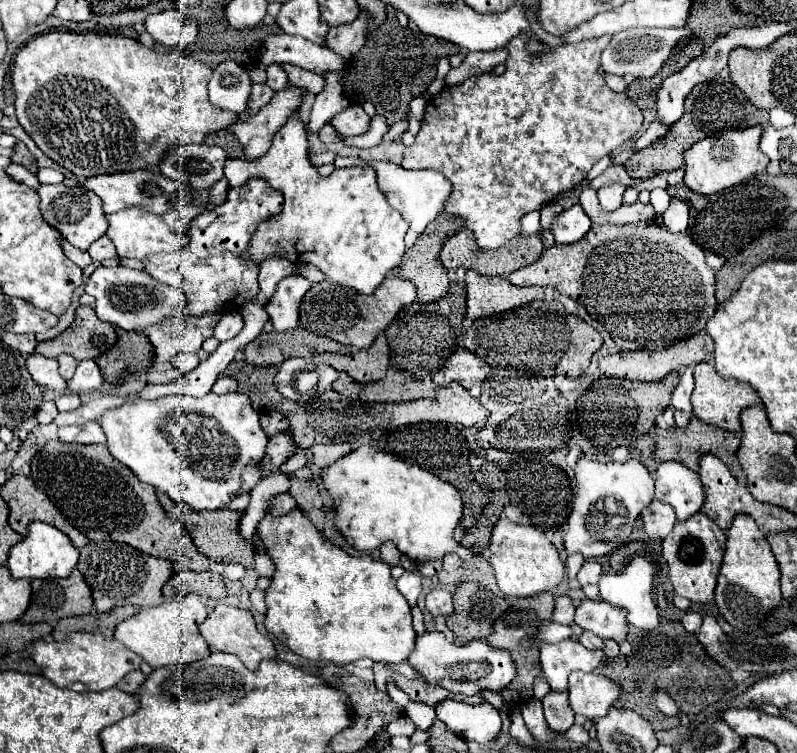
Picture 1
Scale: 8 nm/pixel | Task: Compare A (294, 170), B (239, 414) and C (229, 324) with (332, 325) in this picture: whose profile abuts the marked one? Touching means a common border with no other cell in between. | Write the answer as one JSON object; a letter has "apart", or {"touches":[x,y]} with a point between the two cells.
{"A":{"touches":[354,289]},"B":"apart","C":"apart"}

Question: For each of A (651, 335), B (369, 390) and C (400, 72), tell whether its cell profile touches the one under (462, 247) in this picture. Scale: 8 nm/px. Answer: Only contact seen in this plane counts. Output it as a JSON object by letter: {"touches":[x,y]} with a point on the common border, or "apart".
{"A":{"touches":[529,264]},"B":"apart","C":"apart"}

